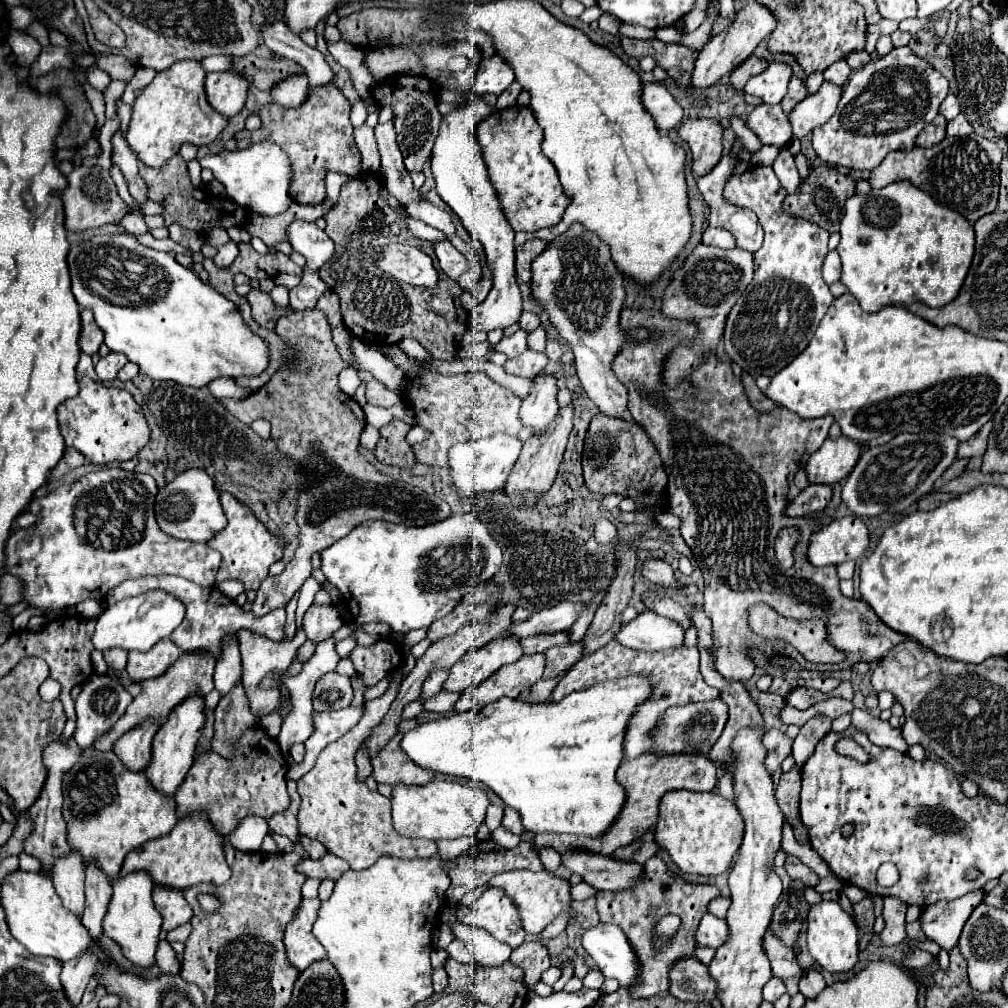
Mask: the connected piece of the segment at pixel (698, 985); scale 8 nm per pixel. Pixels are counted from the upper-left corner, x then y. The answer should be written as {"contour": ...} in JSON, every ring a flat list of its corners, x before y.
{"contour":[[679,958,675,962,675,966,671,966,669,972,669,994,675,996,677,1000,685,1000,685,1002,711,1002,713,998,717,998,715,994,715,980,709,976,709,970,705,964,701,964,695,958]]}

